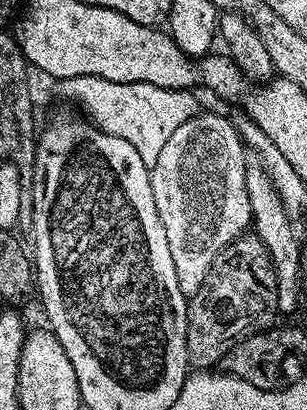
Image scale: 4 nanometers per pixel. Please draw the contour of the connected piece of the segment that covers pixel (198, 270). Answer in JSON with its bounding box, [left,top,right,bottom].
[149,110,252,297]

